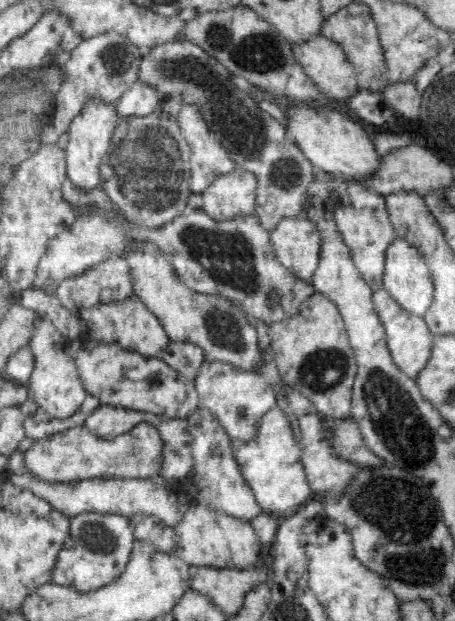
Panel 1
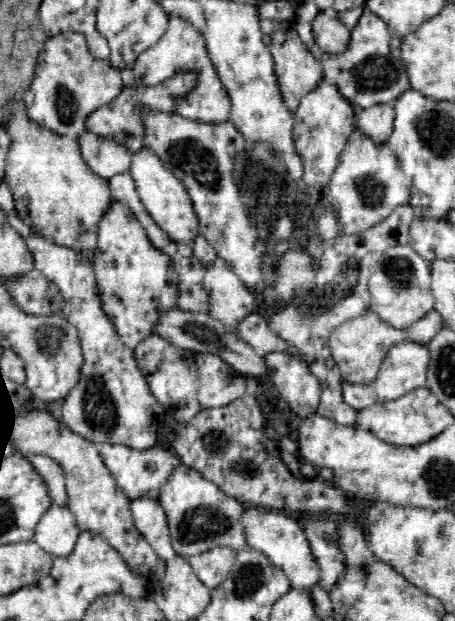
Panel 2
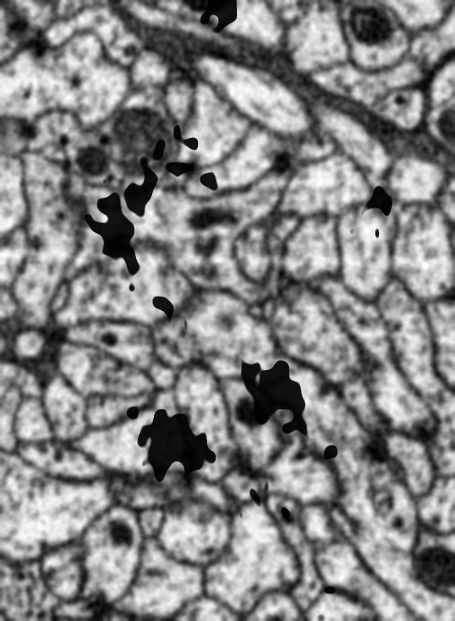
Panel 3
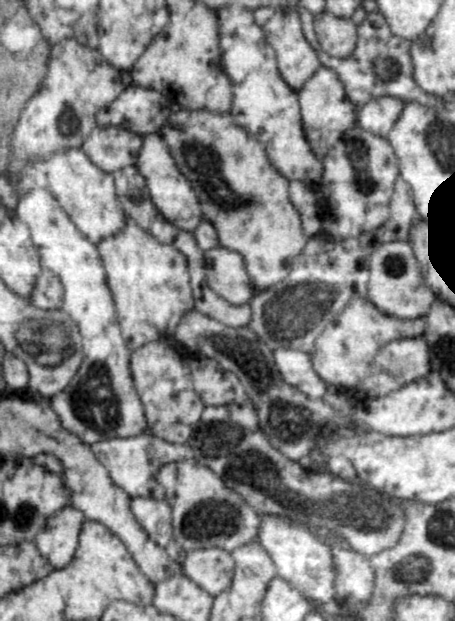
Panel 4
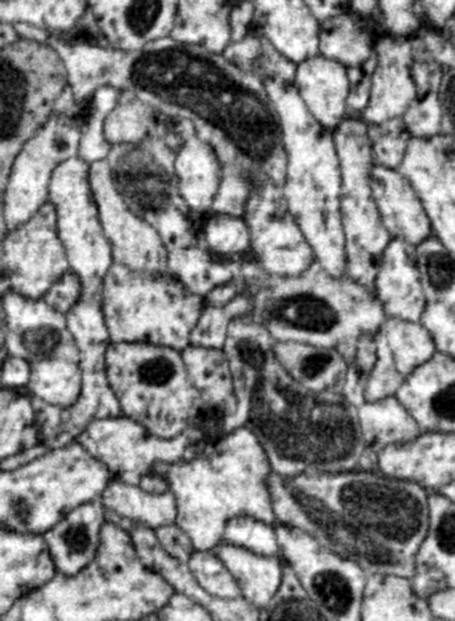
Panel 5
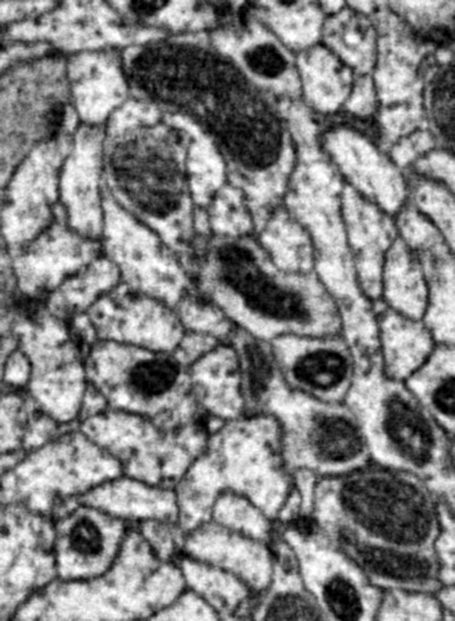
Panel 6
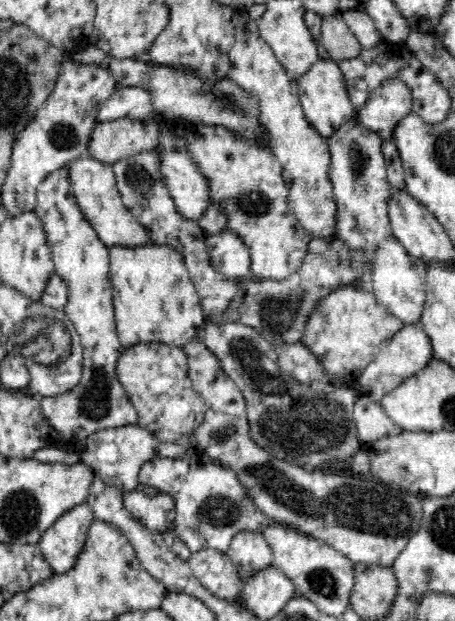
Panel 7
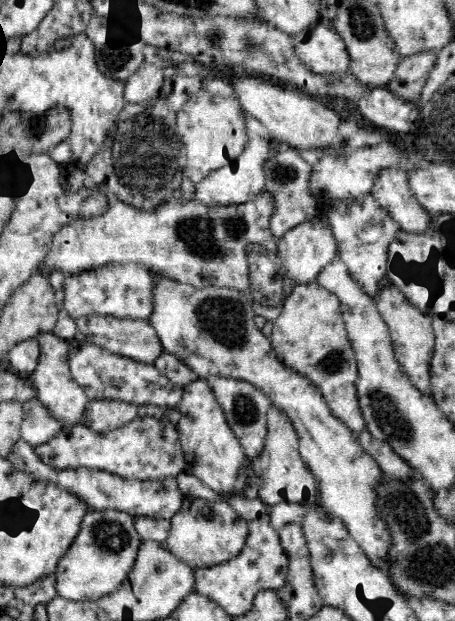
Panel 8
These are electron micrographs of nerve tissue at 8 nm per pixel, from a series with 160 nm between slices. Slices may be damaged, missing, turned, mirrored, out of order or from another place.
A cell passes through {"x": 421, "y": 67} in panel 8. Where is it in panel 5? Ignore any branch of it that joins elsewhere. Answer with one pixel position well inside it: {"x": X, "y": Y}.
{"x": 388, "y": 139}

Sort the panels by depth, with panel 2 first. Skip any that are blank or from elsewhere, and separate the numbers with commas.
2, 4, 7, 5, 6, 1, 8, 3

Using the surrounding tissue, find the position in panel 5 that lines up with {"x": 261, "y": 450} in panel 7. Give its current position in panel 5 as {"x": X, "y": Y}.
{"x": 261, "y": 450}

